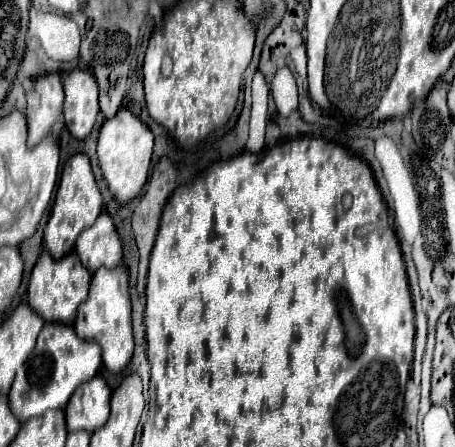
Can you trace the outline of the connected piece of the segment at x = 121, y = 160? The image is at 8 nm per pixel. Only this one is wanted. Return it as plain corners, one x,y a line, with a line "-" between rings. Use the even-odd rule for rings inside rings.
121,107
115,117
105,119
99,131
97,141
97,155
103,177
117,201
131,201
139,195
141,187
147,181
149,165
151,165
151,151
153,151
153,133
151,129
131,113
129,107

